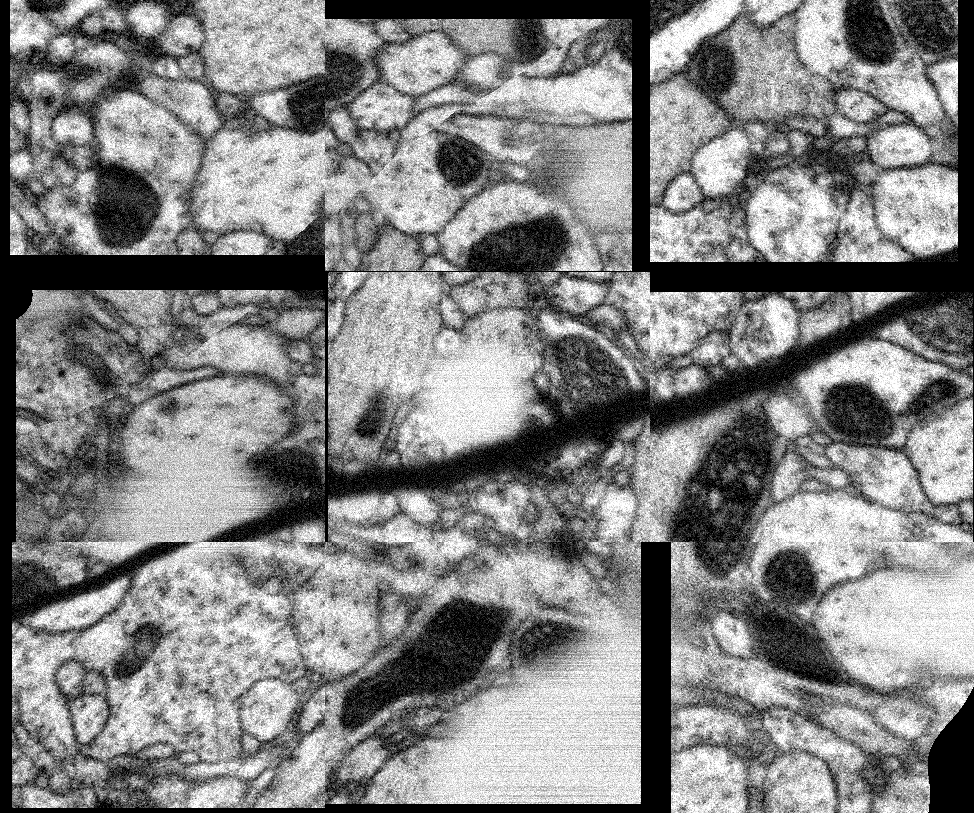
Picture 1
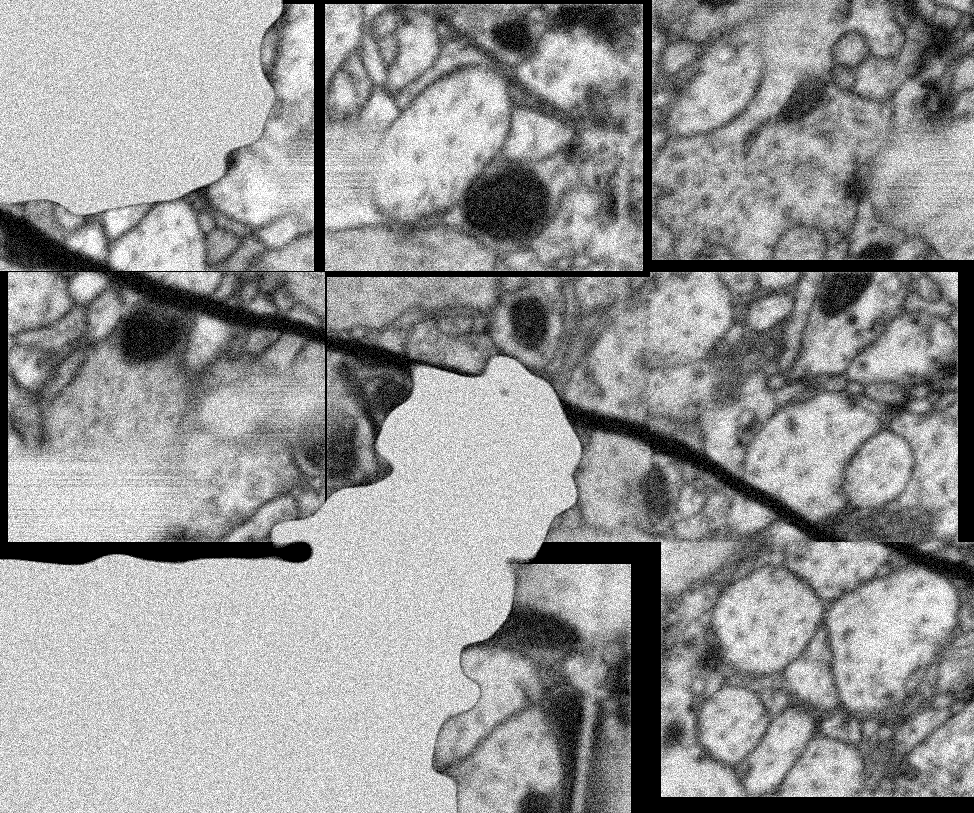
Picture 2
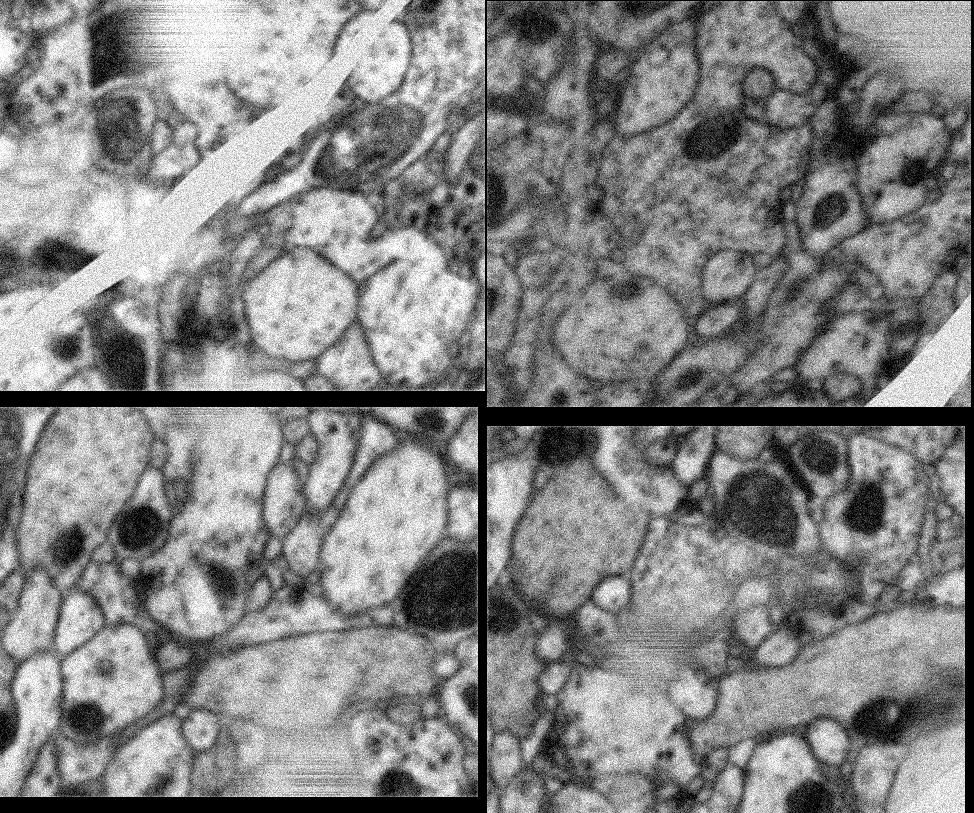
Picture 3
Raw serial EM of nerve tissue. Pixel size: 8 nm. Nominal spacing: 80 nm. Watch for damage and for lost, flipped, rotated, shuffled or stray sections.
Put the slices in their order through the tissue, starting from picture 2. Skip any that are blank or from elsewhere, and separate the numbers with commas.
2, 3, 1

